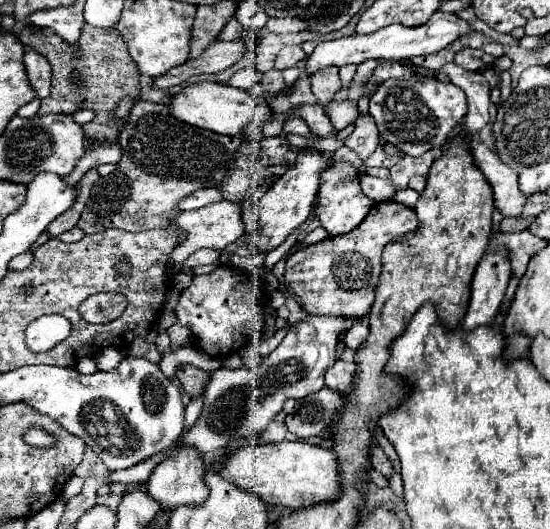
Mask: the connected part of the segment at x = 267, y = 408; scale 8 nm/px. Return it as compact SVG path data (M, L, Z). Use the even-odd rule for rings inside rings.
M305 316L305 320L297 322L295 326L289 328L287 336L281 340L281 344L263 360L259 372L251 372L247 368L237 368L237 370L231 370L231 368L219 368L217 372L211 374L211 380L205 388L205 404L203 404L203 412L201 412L201 418L195 422L195 426L183 434L183 438L177 442L175 448L167 450L165 454L155 454L153 458L145 460L145 462L139 462L137 466L129 468L129 470L117 470L117 472L111 472L107 482L113 484L113 482L123 482L123 484L131 484L131 482L147 482L151 472L155 470L155 466L163 460L163 458L169 458L169 454L173 454L181 444L183 446L195 446L203 456L211 456L215 454L219 448L225 448L225 446L231 446L233 442L239 442L239 438L249 438L253 434L265 434L269 422L273 420L273 416L283 408L283 402L287 398L295 398L295 400L301 400L317 390L321 390L325 386L323 378L325 378L325 372L337 362L337 344L339 344L339 338L343 334L347 334L347 330L359 322L359 318L343 318L343 316Z

